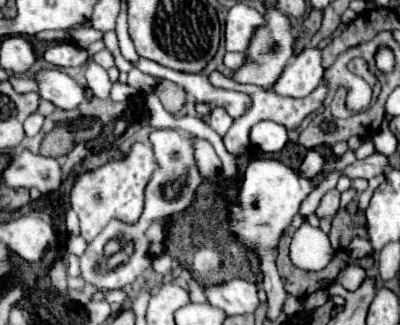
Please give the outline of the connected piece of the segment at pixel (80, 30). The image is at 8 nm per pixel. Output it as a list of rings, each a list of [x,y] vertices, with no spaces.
[[[83,25],[69,27],[69,29],[65,29],[65,33],[67,33],[69,39],[73,39],[75,43],[79,43],[81,47],[87,47],[89,43],[93,43],[93,41],[97,41],[97,39],[103,37],[101,31],[95,31],[91,27],[83,27]]]

